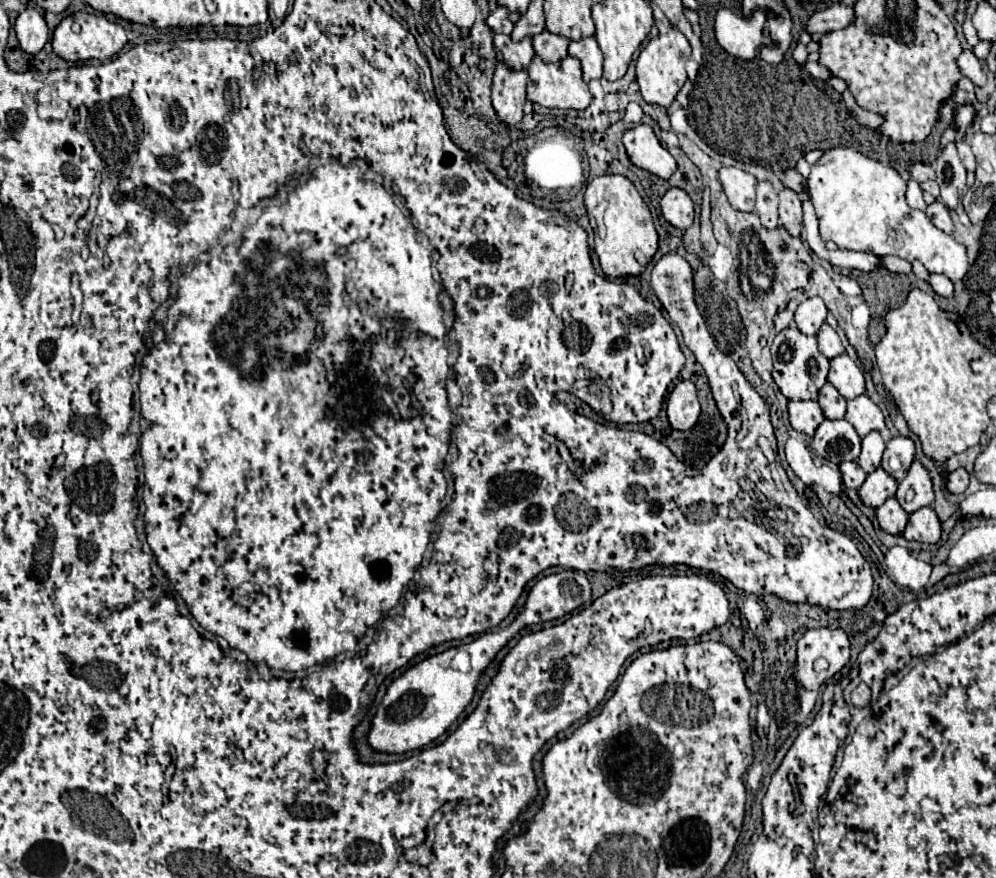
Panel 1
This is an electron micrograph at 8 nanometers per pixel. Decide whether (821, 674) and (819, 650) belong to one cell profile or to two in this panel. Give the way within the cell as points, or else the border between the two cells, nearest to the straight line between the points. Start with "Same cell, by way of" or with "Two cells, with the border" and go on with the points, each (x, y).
Same cell, by way of (811, 676), (809, 661)

